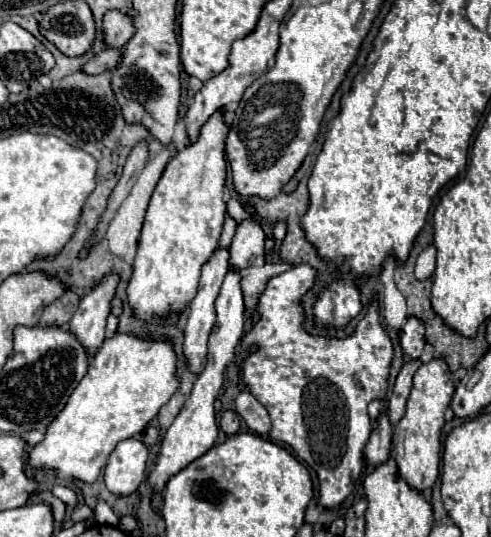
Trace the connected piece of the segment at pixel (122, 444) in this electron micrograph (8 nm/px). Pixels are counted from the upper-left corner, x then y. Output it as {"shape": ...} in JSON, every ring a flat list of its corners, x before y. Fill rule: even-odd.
{"shape":[[123,439,111,451,105,465,105,485,115,495,131,495,145,479,149,451,141,439]]}

